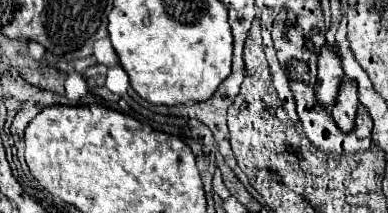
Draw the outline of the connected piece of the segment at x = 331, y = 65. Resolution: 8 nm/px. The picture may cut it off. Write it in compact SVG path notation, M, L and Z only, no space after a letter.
M323 47L317 59L317 101L319 105L325 105L325 109L335 105L339 87L343 81L343 69L341 61L335 51Z

